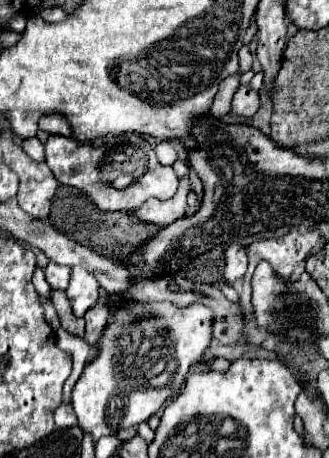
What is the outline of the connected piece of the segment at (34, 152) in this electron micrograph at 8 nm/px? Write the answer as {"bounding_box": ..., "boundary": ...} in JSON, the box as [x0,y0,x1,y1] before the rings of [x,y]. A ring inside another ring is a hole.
{"bounding_box":[24,138,44,162],"boundary":[[[38,138],[24,140],[24,152],[34,158],[36,162],[44,162],[44,144]]]}

